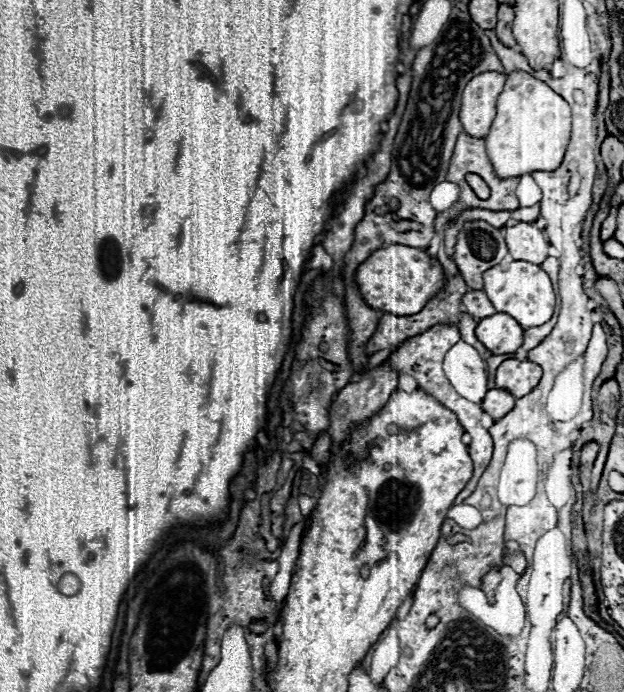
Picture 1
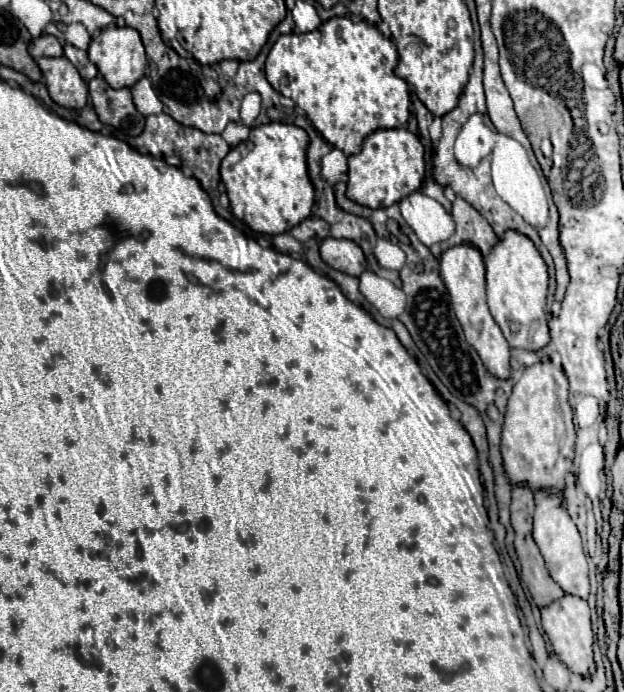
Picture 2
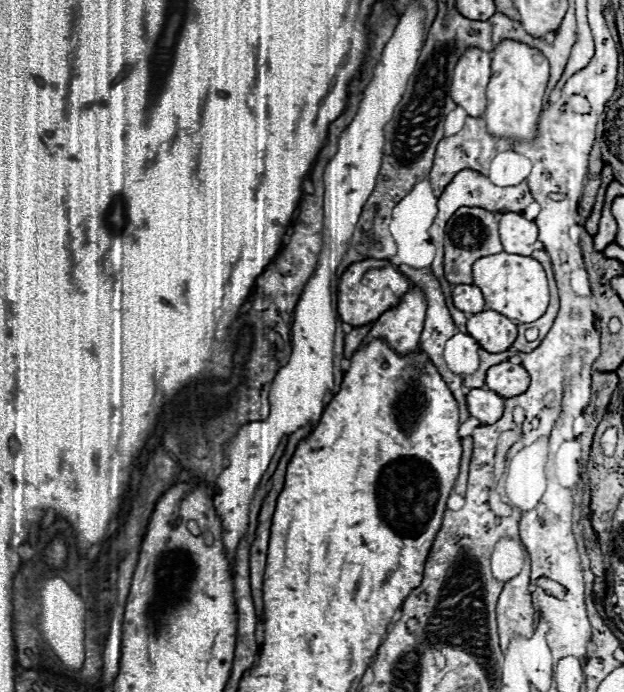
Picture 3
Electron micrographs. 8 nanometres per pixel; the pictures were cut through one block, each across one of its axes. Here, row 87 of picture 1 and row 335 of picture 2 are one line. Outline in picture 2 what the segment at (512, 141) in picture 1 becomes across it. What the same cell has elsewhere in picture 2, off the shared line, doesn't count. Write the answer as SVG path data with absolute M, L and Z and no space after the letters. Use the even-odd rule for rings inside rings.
M508 228L498 242L492 246L490 254L484 258L486 264L486 292L488 308L502 328L504 338L510 346L524 350L538 350L548 344L548 318L546 318L546 294L548 294L548 266L540 256L534 242Z

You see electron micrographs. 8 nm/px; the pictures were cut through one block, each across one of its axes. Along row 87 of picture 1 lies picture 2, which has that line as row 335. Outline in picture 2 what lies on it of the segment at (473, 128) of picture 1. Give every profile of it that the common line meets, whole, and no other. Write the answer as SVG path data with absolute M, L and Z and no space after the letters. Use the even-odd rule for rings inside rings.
M468 242L456 244L456 246L448 248L446 252L442 252L442 256L440 256L440 276L442 276L442 282L446 284L446 290L452 300L452 308L464 328L468 344L472 344L476 348L476 352L484 360L486 368L494 376L508 378L512 374L510 364L508 364L510 362L510 346L508 346L500 326L496 324L496 320L490 314L490 308L486 304L486 278L484 278L484 274L486 274L484 256L478 248L474 248Z

